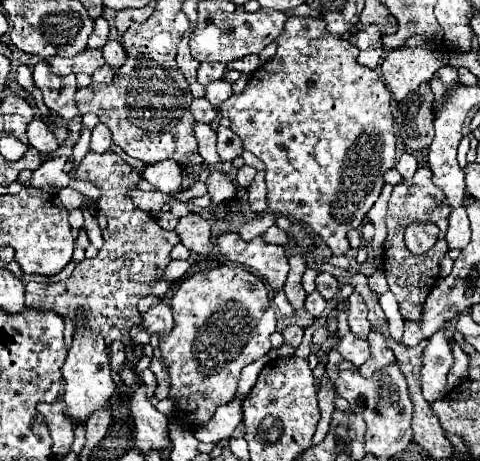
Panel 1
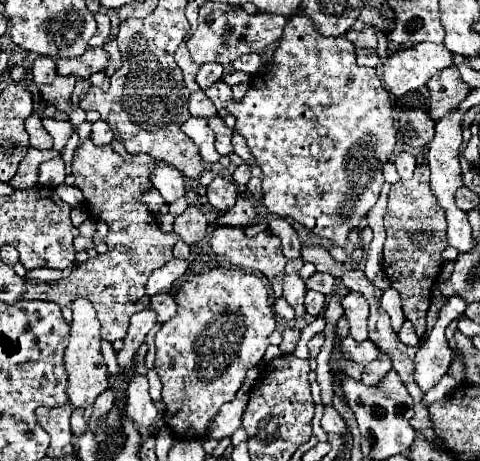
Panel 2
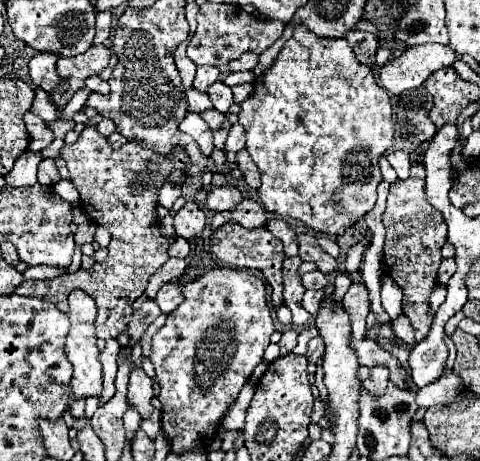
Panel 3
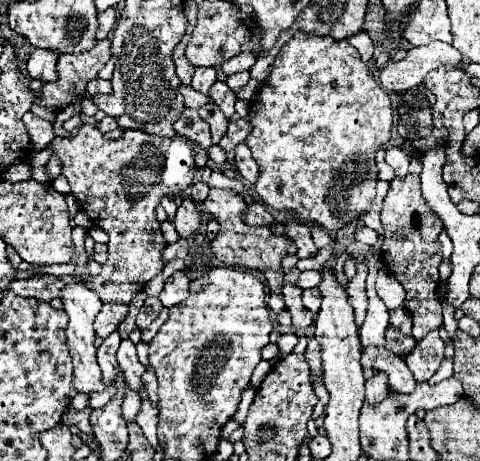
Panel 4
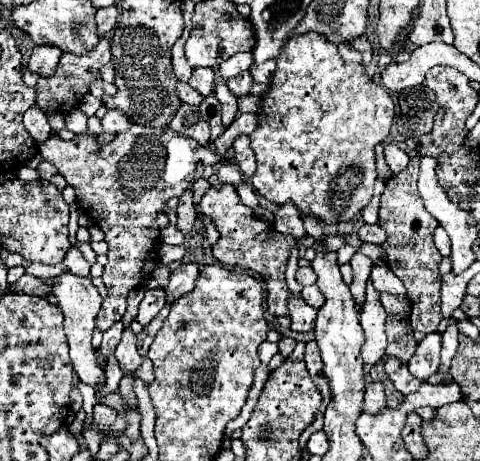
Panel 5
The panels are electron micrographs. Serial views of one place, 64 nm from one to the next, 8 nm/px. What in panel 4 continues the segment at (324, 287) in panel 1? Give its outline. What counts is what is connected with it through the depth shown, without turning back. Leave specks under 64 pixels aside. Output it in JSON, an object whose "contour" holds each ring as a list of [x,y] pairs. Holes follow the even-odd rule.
{"contour":[[[302,272],[298,278],[298,286],[300,288],[312,288],[312,286],[318,286],[320,280],[322,280],[320,272]]]}

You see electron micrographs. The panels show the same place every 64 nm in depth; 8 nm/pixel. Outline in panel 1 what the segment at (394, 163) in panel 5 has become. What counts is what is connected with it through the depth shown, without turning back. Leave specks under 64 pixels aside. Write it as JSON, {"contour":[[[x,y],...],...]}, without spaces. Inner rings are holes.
{"contour":[[[402,154],[398,164],[396,164],[396,170],[402,174],[404,180],[410,180],[414,176],[416,168],[418,168],[418,162],[416,162],[416,158],[412,154]]]}

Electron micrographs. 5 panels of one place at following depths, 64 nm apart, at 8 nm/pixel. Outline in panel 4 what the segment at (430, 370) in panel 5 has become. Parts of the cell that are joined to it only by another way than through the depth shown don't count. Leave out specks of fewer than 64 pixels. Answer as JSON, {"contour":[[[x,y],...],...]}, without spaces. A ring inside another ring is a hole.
{"contour":[[[438,328],[428,332],[428,336],[424,336],[416,344],[416,348],[406,356],[406,364],[412,370],[416,382],[430,380],[440,368],[442,360],[444,360],[444,342],[440,338]]]}

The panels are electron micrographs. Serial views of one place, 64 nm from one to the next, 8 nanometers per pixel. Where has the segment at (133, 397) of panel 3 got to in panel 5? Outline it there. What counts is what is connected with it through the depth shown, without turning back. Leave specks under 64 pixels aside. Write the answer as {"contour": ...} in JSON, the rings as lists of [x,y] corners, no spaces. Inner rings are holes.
{"contour":[[[126,328],[126,330],[124,330],[122,342],[118,344],[114,356],[116,356],[116,360],[118,360],[120,368],[122,368],[122,372],[134,378],[134,376],[136,376],[136,370],[138,370],[140,364],[142,364],[142,358],[140,358],[140,354],[138,354],[138,350],[136,350],[136,336],[132,334],[132,328]]]}

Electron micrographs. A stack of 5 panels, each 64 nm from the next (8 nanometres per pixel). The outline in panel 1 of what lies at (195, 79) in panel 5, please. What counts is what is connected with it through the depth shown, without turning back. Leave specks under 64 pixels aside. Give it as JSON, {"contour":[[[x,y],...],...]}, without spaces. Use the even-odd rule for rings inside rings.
{"contour":[[[204,62],[198,68],[198,82],[206,86],[206,84],[210,84],[214,80],[220,80],[220,78],[224,78],[226,70],[228,68],[224,64],[208,64],[208,62]]]}

